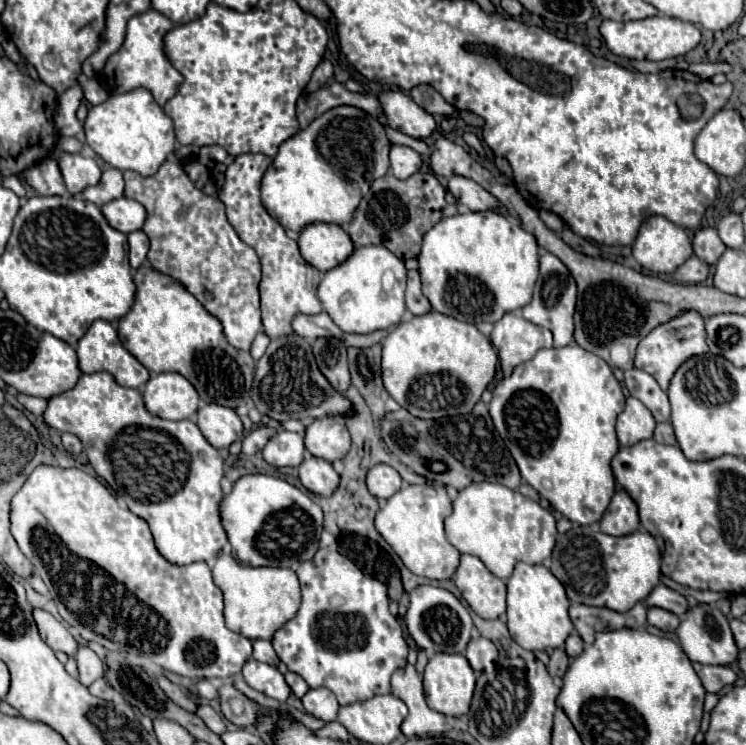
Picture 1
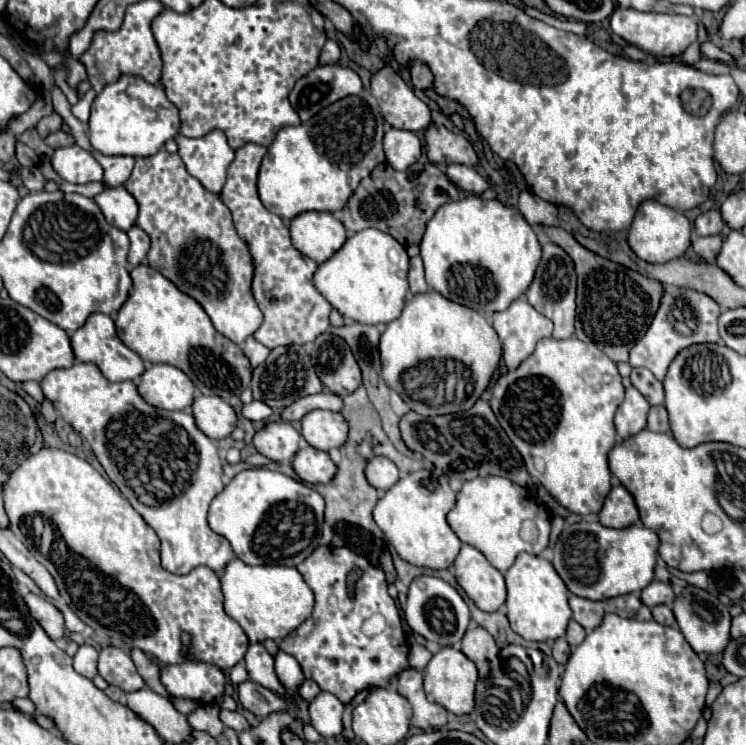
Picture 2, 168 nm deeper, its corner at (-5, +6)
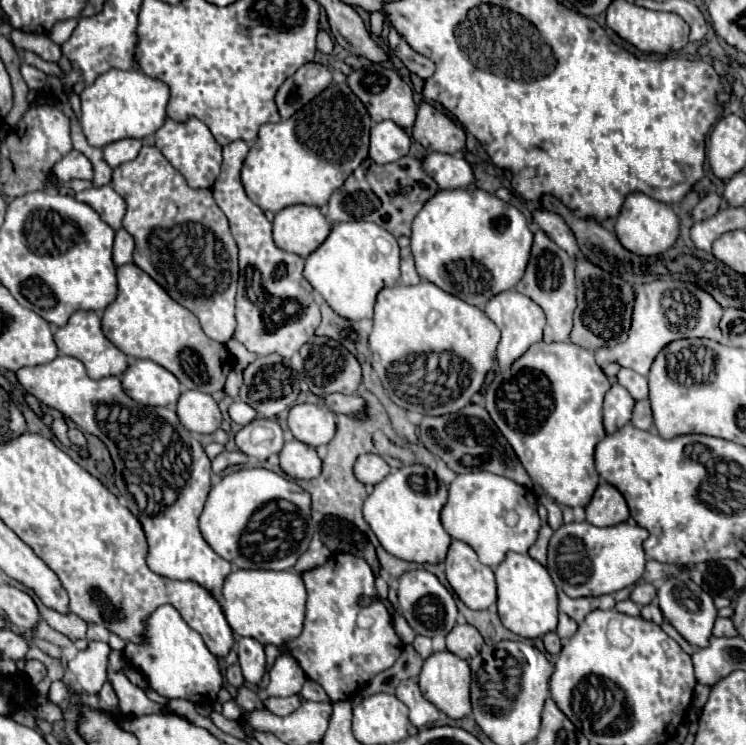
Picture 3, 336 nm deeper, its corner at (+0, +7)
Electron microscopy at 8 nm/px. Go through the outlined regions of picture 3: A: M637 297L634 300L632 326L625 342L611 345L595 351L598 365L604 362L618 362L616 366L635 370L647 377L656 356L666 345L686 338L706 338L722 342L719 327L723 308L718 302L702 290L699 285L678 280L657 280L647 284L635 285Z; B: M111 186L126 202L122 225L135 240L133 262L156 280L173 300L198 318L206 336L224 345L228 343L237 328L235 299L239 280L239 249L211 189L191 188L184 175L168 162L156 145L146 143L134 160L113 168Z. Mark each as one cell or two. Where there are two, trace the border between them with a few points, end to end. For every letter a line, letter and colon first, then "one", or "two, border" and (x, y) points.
A: one
B: one

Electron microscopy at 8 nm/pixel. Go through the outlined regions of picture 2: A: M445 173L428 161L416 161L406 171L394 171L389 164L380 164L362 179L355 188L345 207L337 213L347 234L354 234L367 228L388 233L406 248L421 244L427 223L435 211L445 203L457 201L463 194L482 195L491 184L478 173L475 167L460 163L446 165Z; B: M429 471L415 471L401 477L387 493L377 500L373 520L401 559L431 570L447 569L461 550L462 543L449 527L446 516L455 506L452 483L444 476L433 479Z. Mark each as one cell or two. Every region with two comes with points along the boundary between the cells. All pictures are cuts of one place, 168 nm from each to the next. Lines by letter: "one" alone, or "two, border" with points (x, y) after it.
A: two, border (445, 173), (444, 175), (461, 193)
B: one

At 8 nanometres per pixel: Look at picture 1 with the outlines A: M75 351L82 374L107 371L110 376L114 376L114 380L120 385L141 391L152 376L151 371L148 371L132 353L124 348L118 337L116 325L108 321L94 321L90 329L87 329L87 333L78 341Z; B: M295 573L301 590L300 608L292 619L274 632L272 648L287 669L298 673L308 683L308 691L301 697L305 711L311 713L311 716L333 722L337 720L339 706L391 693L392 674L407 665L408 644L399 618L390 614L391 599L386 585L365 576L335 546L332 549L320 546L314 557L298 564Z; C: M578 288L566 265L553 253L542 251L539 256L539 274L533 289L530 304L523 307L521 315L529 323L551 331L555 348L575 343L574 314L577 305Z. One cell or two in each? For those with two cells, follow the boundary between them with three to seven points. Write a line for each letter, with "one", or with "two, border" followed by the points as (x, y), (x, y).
A: one
B: two, border (309, 688), (325, 686), (334, 695), (339, 705)
C: one

